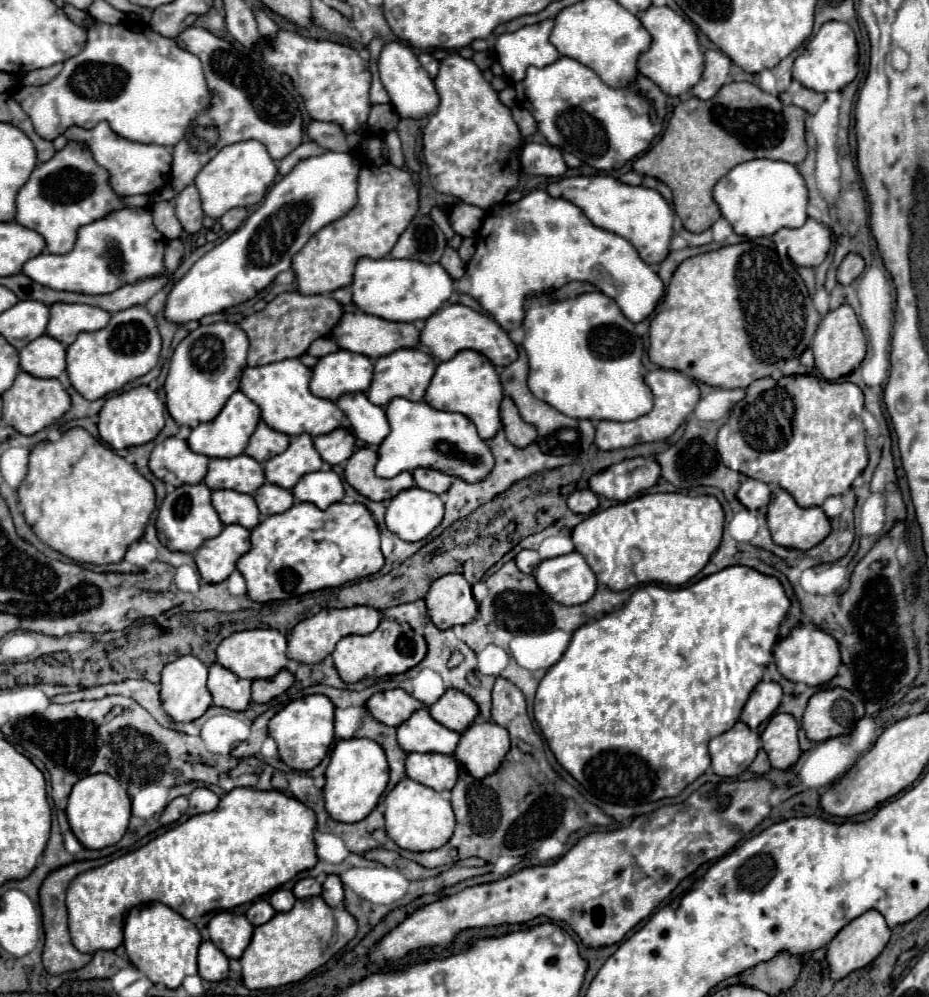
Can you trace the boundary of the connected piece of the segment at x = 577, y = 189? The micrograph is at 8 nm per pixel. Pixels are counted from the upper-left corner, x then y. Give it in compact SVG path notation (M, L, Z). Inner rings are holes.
M610 174L574 176L549 183L549 195L567 199L589 217L589 221L605 231L625 237L641 255L647 265L657 265L669 255L669 243L673 235L673 209L661 197L657 189L625 185Z

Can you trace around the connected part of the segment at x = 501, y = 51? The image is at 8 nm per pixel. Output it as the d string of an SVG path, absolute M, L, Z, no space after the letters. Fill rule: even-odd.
M545 19L537 25L527 25L515 33L503 33L495 39L495 53L509 83L521 81L527 67L545 67L561 57L549 41L551 29L553 19Z

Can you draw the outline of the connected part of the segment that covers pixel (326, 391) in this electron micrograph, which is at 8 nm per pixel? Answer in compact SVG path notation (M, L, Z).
M351 351L325 355L313 367L311 393L329 401L337 401L345 393L367 391L373 379L373 361Z

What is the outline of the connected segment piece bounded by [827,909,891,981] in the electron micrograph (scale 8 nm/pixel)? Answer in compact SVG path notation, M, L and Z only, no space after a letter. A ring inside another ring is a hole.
M875 909L863 913L861 917L853 919L849 925L845 925L837 935L835 939L829 943L829 949L827 949L827 963L829 963L829 969L831 969L831 977L835 981L847 977L851 971L855 969L861 969L865 965L869 965L887 945L891 937L891 929L887 927L883 915Z

